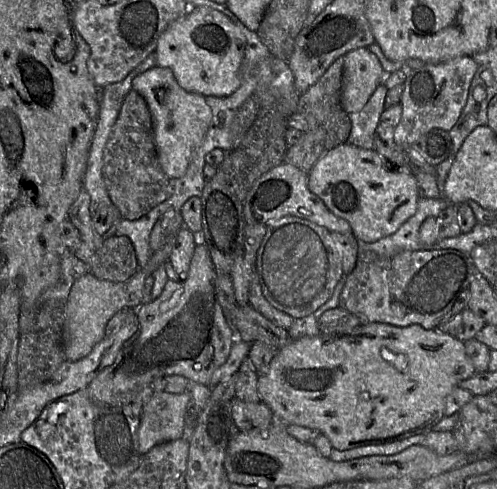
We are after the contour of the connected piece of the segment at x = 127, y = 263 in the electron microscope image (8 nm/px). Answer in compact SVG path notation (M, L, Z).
M111 236L94 252L90 273L100 280L124 282L139 269L135 248L126 236Z

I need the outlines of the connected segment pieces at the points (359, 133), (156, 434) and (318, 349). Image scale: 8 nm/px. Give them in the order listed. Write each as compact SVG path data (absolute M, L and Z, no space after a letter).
M384 83L379 84L360 111L348 114L351 120L351 132L347 143L365 149L374 149L376 134L386 144L395 144L394 127L380 122L387 91Z
M188 391L179 394L153 392L138 428L138 451L142 456L156 445L182 437L189 401Z
M373 322L361 324L344 335L319 334L291 340L274 355L268 371L258 376L257 389L261 401L270 408L282 423L317 429L329 439L334 449L345 451L361 446L385 444L429 432L444 418L447 396L458 386L459 382L472 377L475 373L475 368L466 354L464 342L456 337L442 333L437 329L426 330L418 324L399 327L382 322Z

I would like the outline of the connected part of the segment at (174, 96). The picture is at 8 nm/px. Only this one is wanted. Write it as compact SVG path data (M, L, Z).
M159 66L135 76L132 89L144 98L150 110L158 161L163 172L171 179L182 177L211 122L212 113L205 96L185 91L170 68Z

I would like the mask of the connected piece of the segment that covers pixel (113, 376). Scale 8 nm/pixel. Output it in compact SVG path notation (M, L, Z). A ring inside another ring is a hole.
M195 234L196 247L185 280L168 279L161 295L149 303L142 303L136 310L140 323L139 337L129 346L123 347L113 364L106 367L87 387L89 397L98 403L124 405L132 403L137 392L159 377L180 375L190 382L210 385L213 373L226 362L235 342L235 331L227 321L217 298L217 270L211 258L204 234Z

